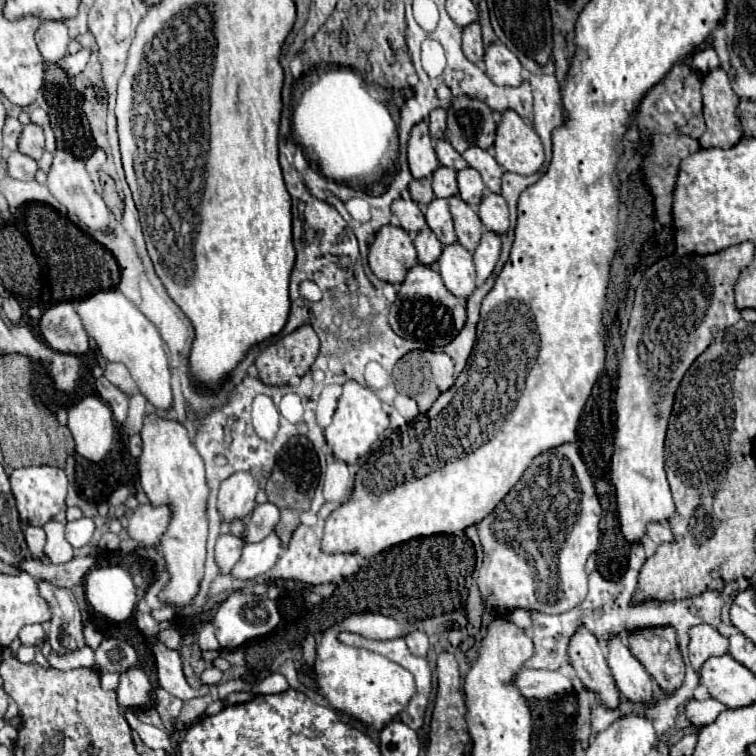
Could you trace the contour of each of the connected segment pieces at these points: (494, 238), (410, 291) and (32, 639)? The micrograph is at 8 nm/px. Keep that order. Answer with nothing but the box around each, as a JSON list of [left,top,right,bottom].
[[473,232,501,284],[389,264,465,348],[19,624,45,646]]

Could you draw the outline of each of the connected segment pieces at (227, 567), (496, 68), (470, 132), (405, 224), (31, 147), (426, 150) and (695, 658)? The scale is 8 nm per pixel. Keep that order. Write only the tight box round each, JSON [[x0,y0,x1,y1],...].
[[215,534,245,572],[483,44,523,86],[445,96,497,152],[391,198,427,234],[19,124,45,158],[407,122,439,178],[689,624,729,672]]

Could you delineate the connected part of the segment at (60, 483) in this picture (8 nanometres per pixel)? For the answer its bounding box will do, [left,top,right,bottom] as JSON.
[11,466,67,526]

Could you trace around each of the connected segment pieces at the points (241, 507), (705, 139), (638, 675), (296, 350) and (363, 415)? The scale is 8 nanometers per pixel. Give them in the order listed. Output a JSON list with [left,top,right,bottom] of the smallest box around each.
[[217,472,259,522],[699,68,743,148],[607,636,651,702],[255,324,319,386],[325,380,389,464]]

